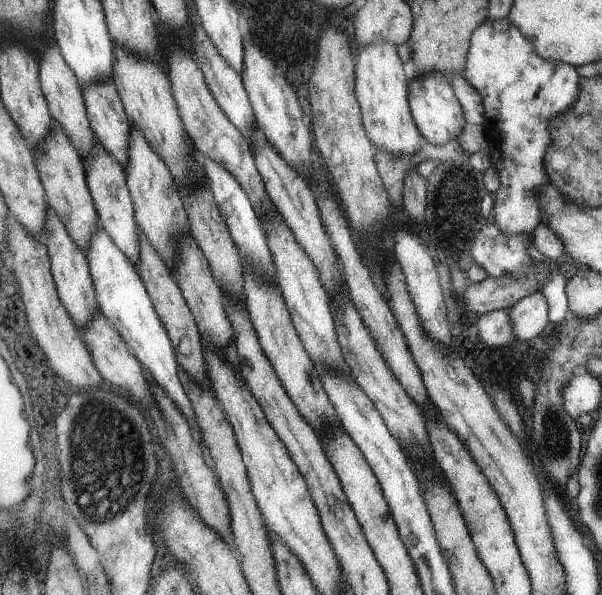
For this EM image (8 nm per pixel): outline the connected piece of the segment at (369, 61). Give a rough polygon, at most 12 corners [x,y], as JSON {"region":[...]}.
{"region":[[394,43],[358,48],[356,95],[378,149],[418,153]]}

